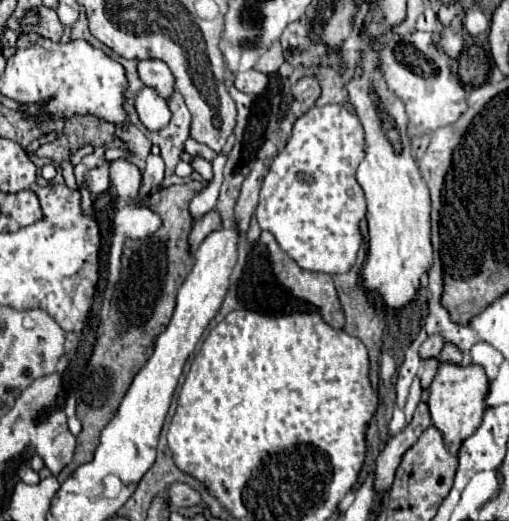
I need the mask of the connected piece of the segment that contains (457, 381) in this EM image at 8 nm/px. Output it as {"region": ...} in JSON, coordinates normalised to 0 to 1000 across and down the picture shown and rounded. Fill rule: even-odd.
{"region":[[[890,697],[862,701],[859,720],[851,724],[847,743],[843,743],[843,785],[847,785],[851,816],[870,831],[886,862],[906,854],[945,816],[957,754],[961,754],[957,720],[945,701],[929,701],[929,697],[914,704],[890,701]]]}

